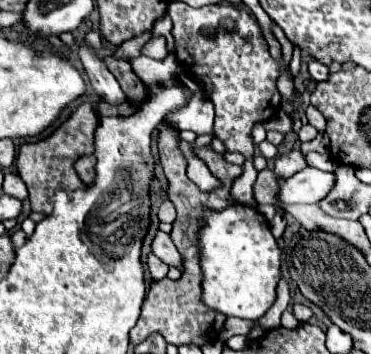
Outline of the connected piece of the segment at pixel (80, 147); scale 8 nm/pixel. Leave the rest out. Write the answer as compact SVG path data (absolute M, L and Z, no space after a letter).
M82 103L66 123L62 123L48 139L42 139L38 143L26 143L20 147L16 167L18 175L28 187L28 199L32 205L32 211L40 211L44 215L52 213L52 197L56 189L80 189L84 183L74 171L74 161L80 155L94 153L94 131L98 127L100 119L94 113L94 107L90 103Z

